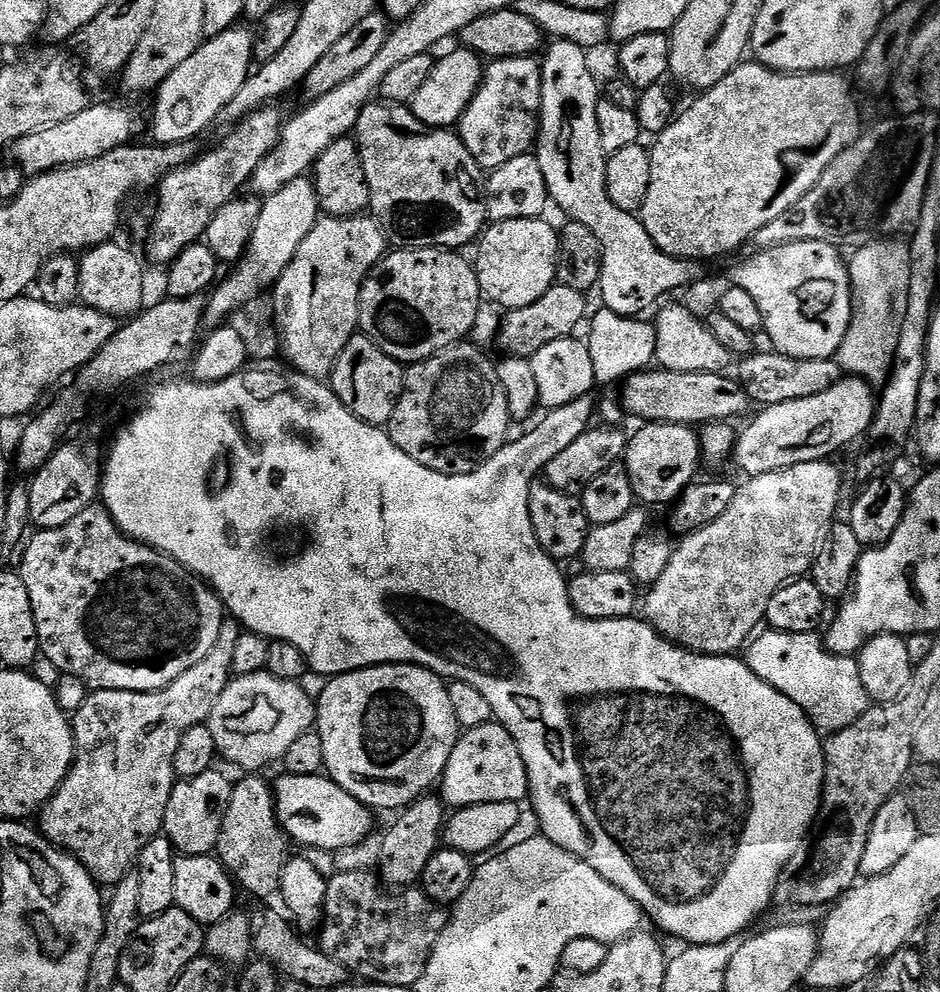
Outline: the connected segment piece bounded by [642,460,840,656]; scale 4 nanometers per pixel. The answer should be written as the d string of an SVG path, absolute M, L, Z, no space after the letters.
M815 460L774 470L770 474L747 477L743 481L745 484L733 491L719 518L697 532L687 533L681 539L684 541L671 549L664 569L647 589L648 597L645 600L643 597L642 612L644 608L643 615L653 631L669 644L705 656L726 656L735 653L735 648L743 649L753 635L748 623L755 616L757 619L765 600L799 573L796 571L800 568L800 559L808 552L808 539L815 534L820 515L836 500L840 480L826 465L824 460Z

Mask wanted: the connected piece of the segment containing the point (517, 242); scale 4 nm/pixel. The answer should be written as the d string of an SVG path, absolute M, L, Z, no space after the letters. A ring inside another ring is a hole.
M544 218L489 223L475 245L474 267L481 293L487 299L489 296L494 303L501 304L504 310L536 302L557 279L556 244L558 248L557 229L555 232Z

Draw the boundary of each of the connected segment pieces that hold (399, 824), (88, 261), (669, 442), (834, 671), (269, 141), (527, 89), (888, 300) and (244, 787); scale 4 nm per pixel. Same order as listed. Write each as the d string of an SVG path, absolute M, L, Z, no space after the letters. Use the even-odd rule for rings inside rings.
M425 794L397 816L400 817L393 822L392 829L382 836L378 875L385 885L403 890L413 887L423 877L426 862L430 862L432 855L438 851L446 823L446 808L435 795Z
M116 243L97 244L79 257L78 300L83 307L93 308L102 314L110 314L117 318L131 318L146 304L144 268L140 265L139 258L130 249Z
M648 422L627 437L622 453L622 471L632 495L641 505L675 501L697 479L696 462L701 461L698 436L687 424Z
M764 630L758 636L746 648L746 665L757 679L793 700L817 733L831 734L853 724L862 711L861 697L849 665L847 668L841 657L822 647L812 632Z
M264 106L249 113L231 125L232 129L221 138L220 144L209 152L201 151L188 164L175 168L160 181L156 192L156 209L148 224L148 237L144 248L156 264L171 265L178 254L203 237L210 226L210 218L222 206L241 195L240 187L251 179L258 162L279 139L282 127L280 112L276 106Z
M511 56L491 61L483 69L482 79L477 85L458 121L458 135L473 161L484 170L491 170L510 162L510 158L527 156L537 141L537 123L540 119L540 68L532 56Z
M884 238L879 242L868 242L857 247L852 261L847 261L848 283L850 285L850 317L852 321L848 329L843 329L839 347L834 352L834 360L845 373L865 382L885 379L892 363L892 352L896 349L896 329L900 327L900 320L906 310L908 301L908 287L910 286L910 254L908 244L896 238Z
M244 774L232 785L230 802L226 806L226 814L222 816L222 830L218 834L218 846L215 855L224 867L232 873L232 879L241 889L244 888L252 896L273 896L280 891L280 875L284 869L284 862L289 855L290 841L284 835L278 818L276 817L276 797L271 783L263 780L260 774Z

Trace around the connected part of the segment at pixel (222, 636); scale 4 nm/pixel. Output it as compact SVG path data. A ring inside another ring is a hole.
M225 619L222 630L218 630L218 642L214 642L214 646L210 650L210 654L206 654L206 658L202 658L202 662L198 662L198 666L190 666L190 670L186 670L186 674L182 674L182 678L174 678L174 682L170 682L170 686L166 686L157 692L131 692L130 690L96 690L81 702L80 706L75 709L74 714L80 717L77 720L72 716L70 723L72 726L72 737L76 743L76 758L72 761L72 768L66 774L64 781L58 786L58 790L53 794L44 807L38 813L38 831L40 835L45 836L55 848L61 848L63 852L68 852L75 858L83 868L92 875L93 881L97 885L108 884L107 886L115 886L129 875L130 869L135 865L136 859L140 857L140 852L146 846L146 842L150 842L158 835L161 835L164 826L164 815L166 814L166 802L170 802L170 790L175 786L178 779L175 772L175 754L178 751L178 744L182 742L183 735L192 727L203 725L207 721L208 716L214 710L214 706L218 702L218 698L222 694L222 690L226 690L228 681L233 679L232 675L232 658L234 656L234 645L238 643L242 628L235 620Z

